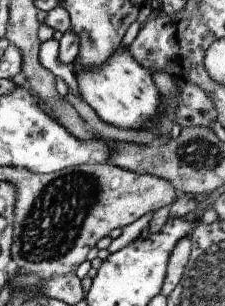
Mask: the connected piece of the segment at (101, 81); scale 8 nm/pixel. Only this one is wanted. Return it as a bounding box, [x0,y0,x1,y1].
[74,46,161,130]

